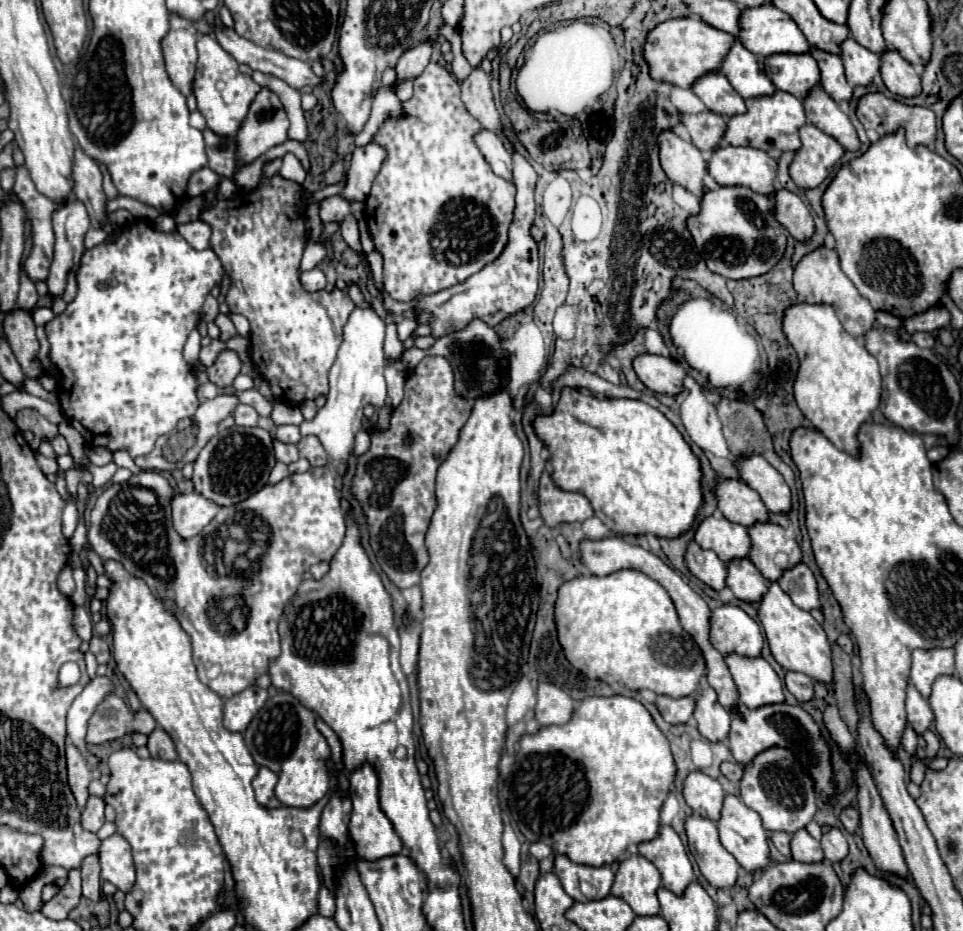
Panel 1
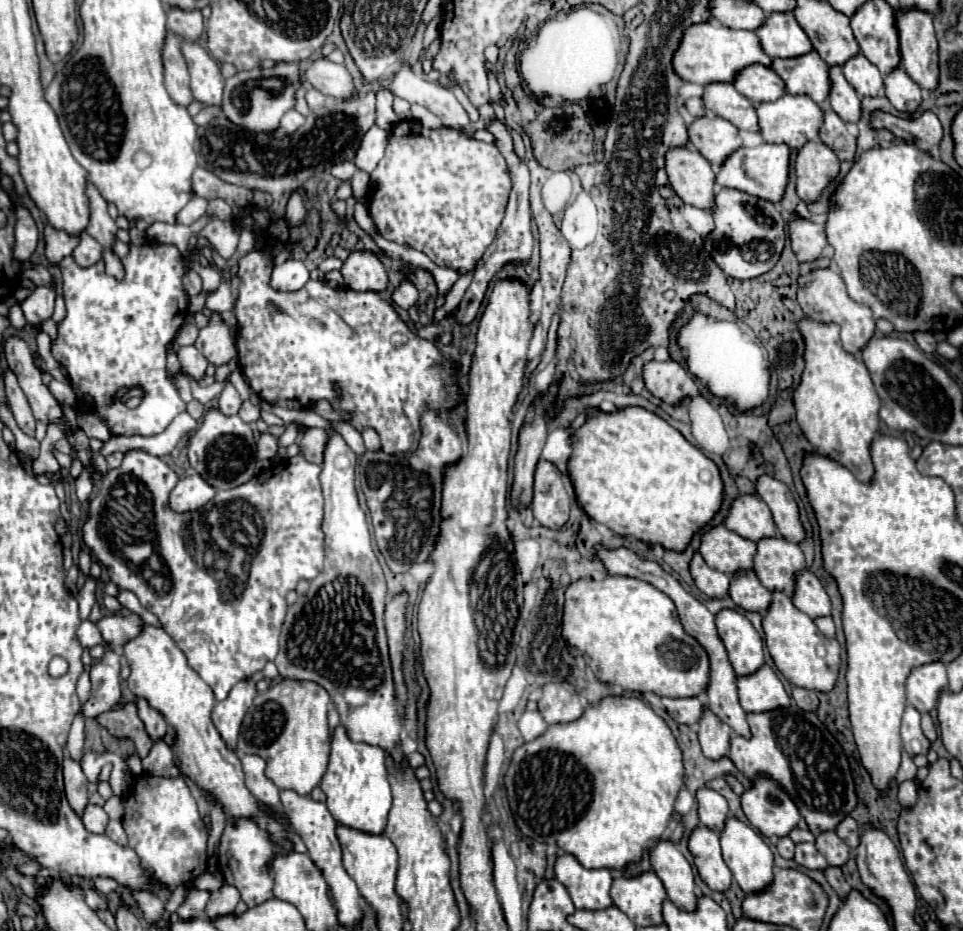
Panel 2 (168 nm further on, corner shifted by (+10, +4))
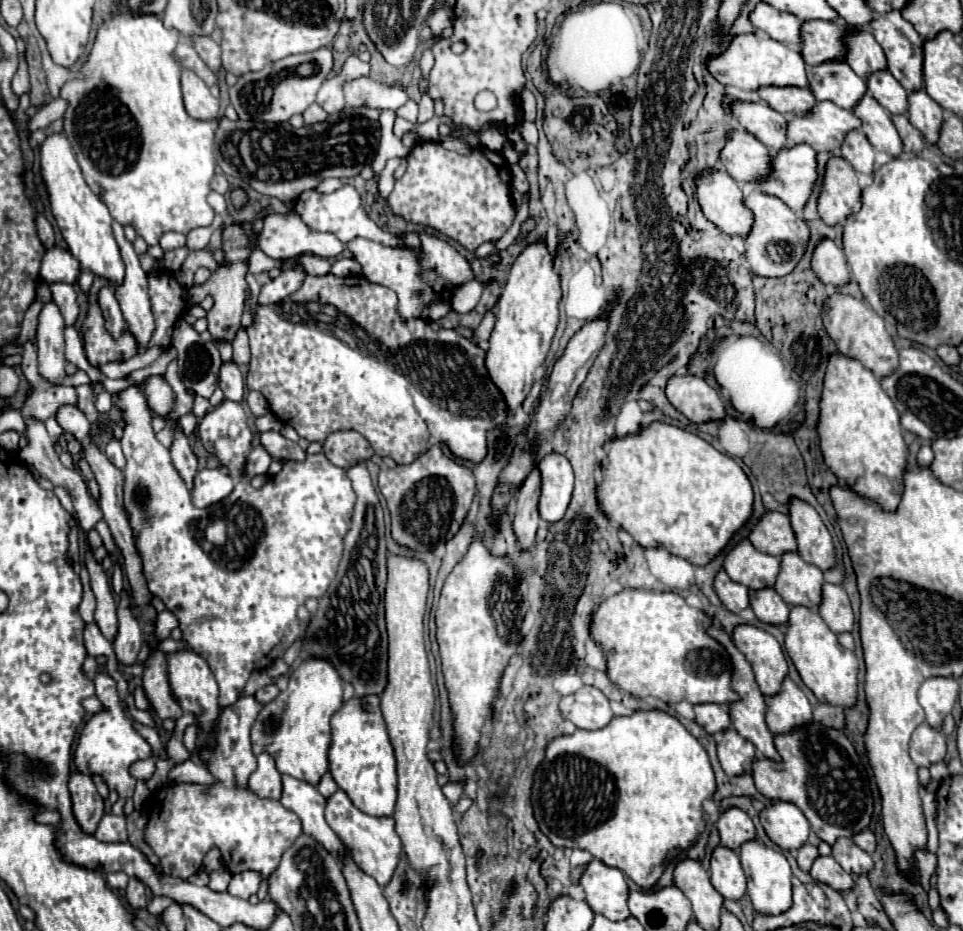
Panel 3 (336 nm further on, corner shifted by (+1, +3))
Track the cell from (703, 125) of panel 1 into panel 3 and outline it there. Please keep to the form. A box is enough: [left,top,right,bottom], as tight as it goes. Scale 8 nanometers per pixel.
[719,130,771,182]

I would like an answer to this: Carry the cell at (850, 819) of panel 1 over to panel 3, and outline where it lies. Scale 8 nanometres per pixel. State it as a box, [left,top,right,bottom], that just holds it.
[853,830,875,854]

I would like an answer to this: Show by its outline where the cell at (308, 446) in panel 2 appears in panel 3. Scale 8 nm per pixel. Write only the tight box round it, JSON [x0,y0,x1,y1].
[323,430,373,468]

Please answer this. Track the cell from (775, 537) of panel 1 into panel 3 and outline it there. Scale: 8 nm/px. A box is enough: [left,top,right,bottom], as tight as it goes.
[775,552,823,608]

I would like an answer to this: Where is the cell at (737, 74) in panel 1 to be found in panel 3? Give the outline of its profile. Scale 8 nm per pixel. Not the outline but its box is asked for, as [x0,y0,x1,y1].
[757,86,817,114]

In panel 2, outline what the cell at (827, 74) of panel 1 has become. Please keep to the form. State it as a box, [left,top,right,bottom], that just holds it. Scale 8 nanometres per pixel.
[830,67,862,123]

